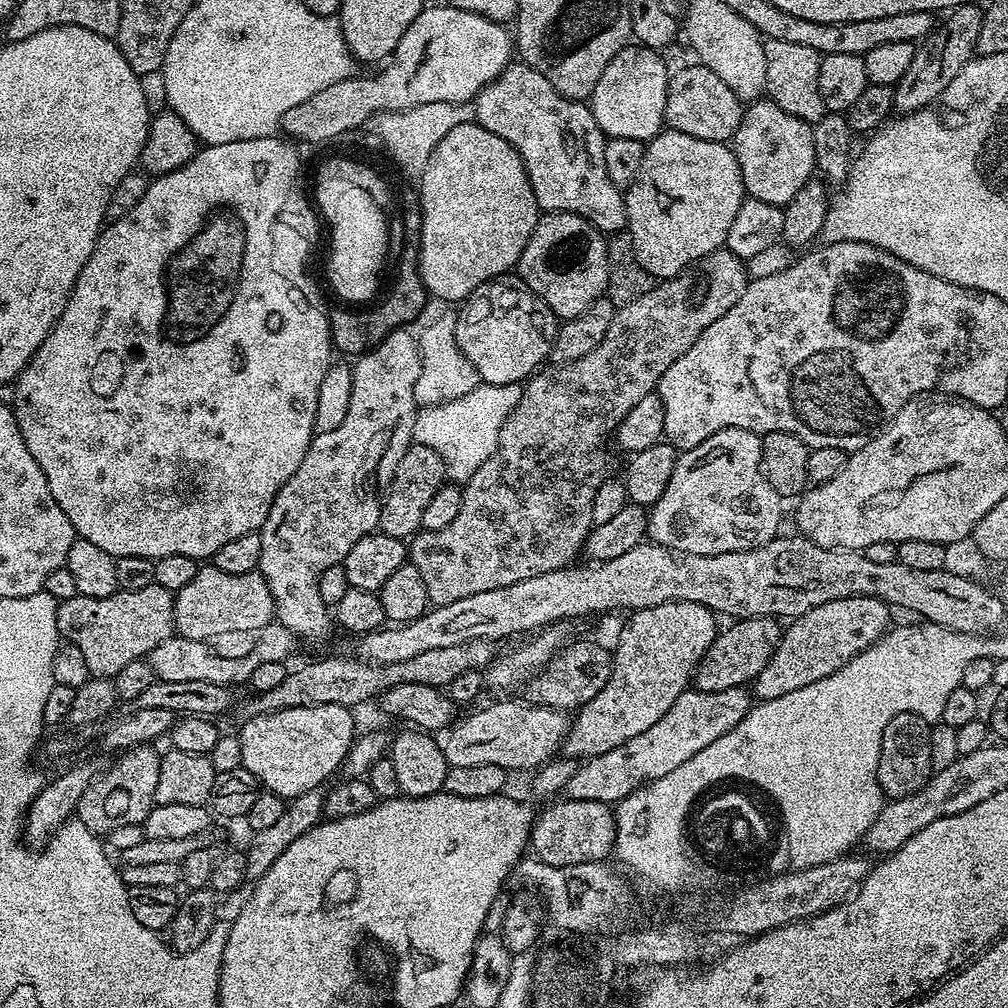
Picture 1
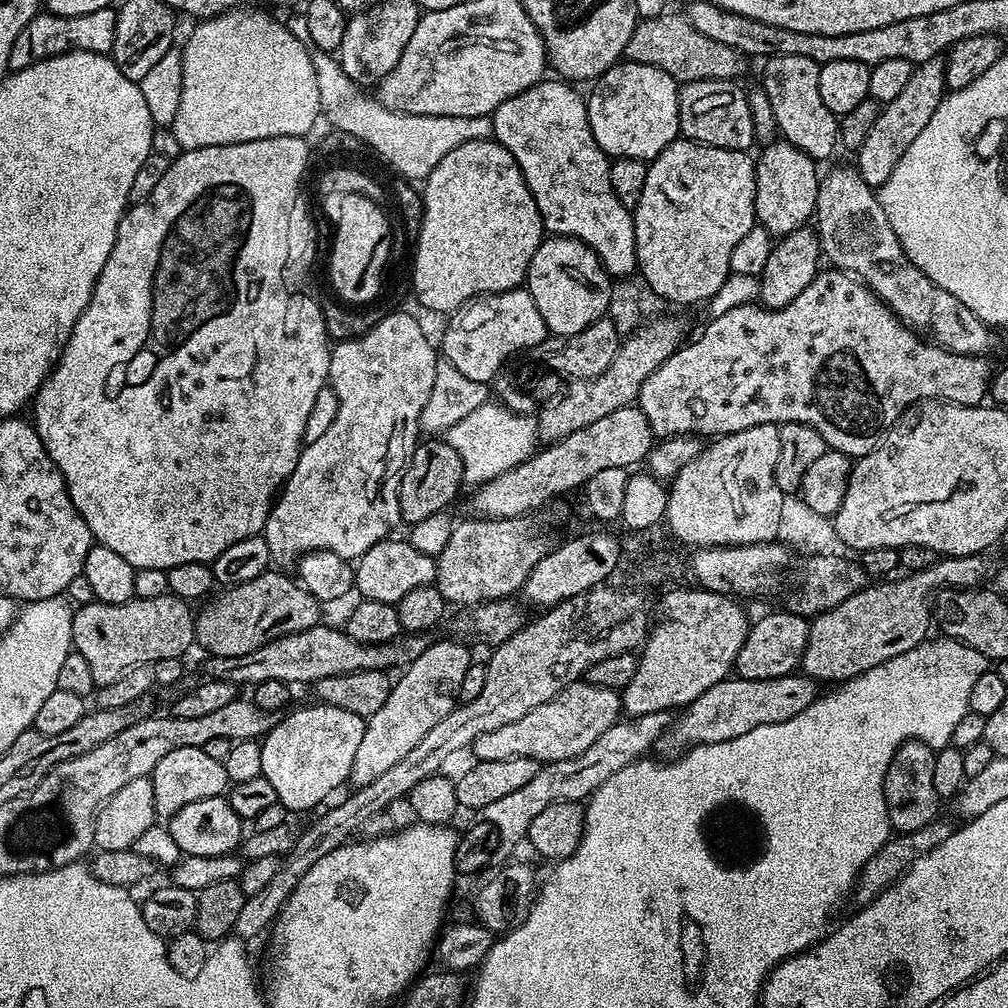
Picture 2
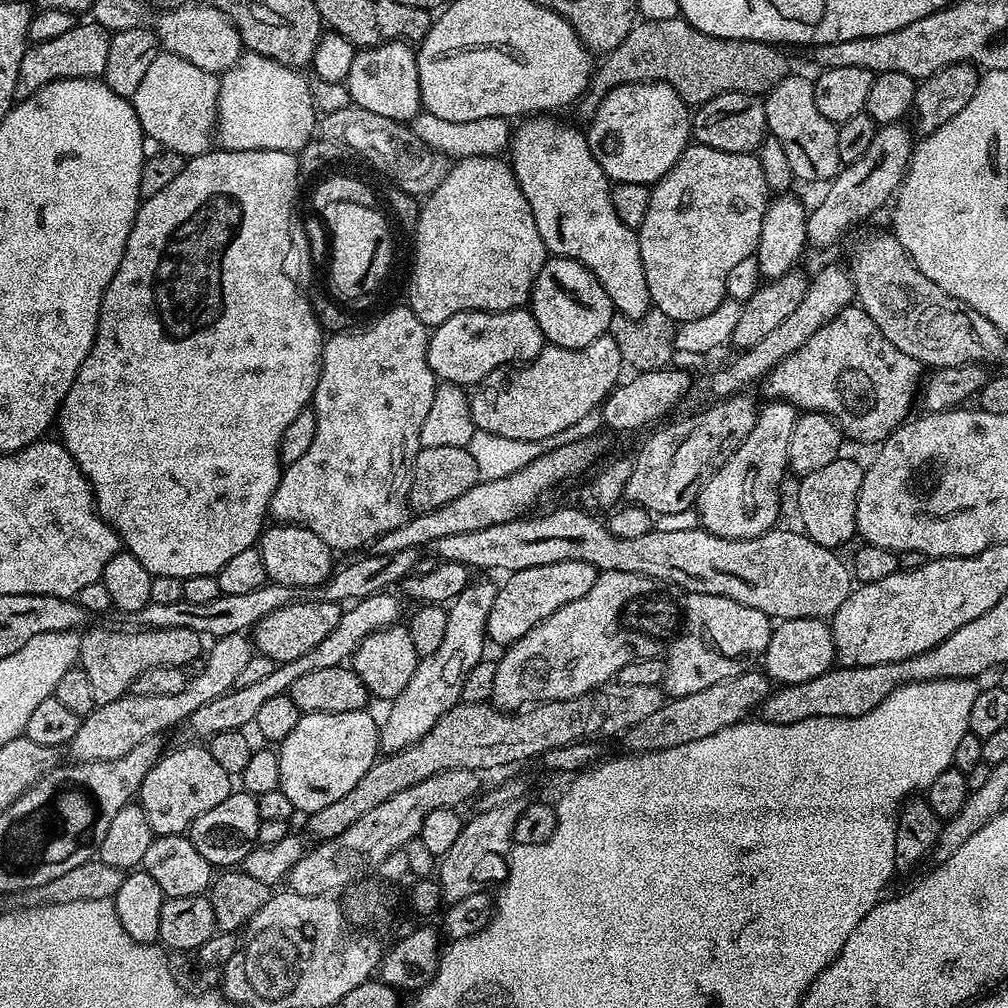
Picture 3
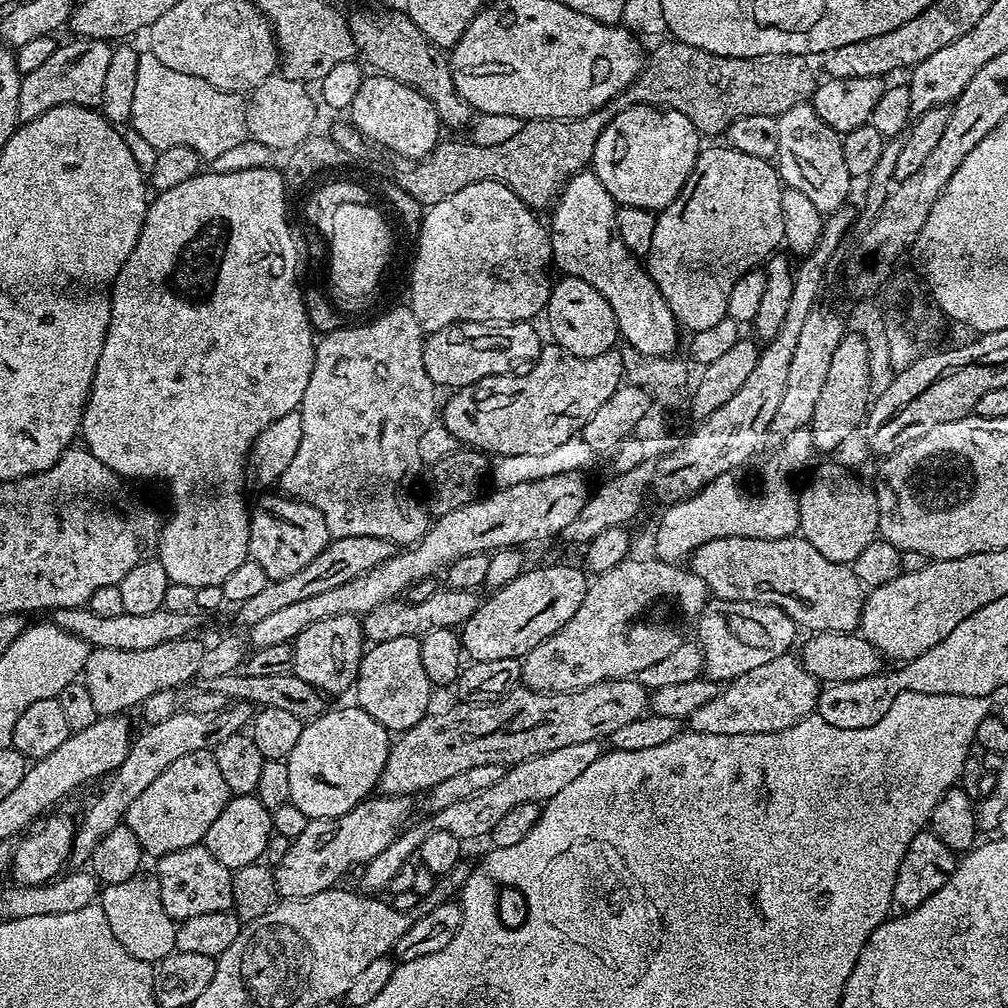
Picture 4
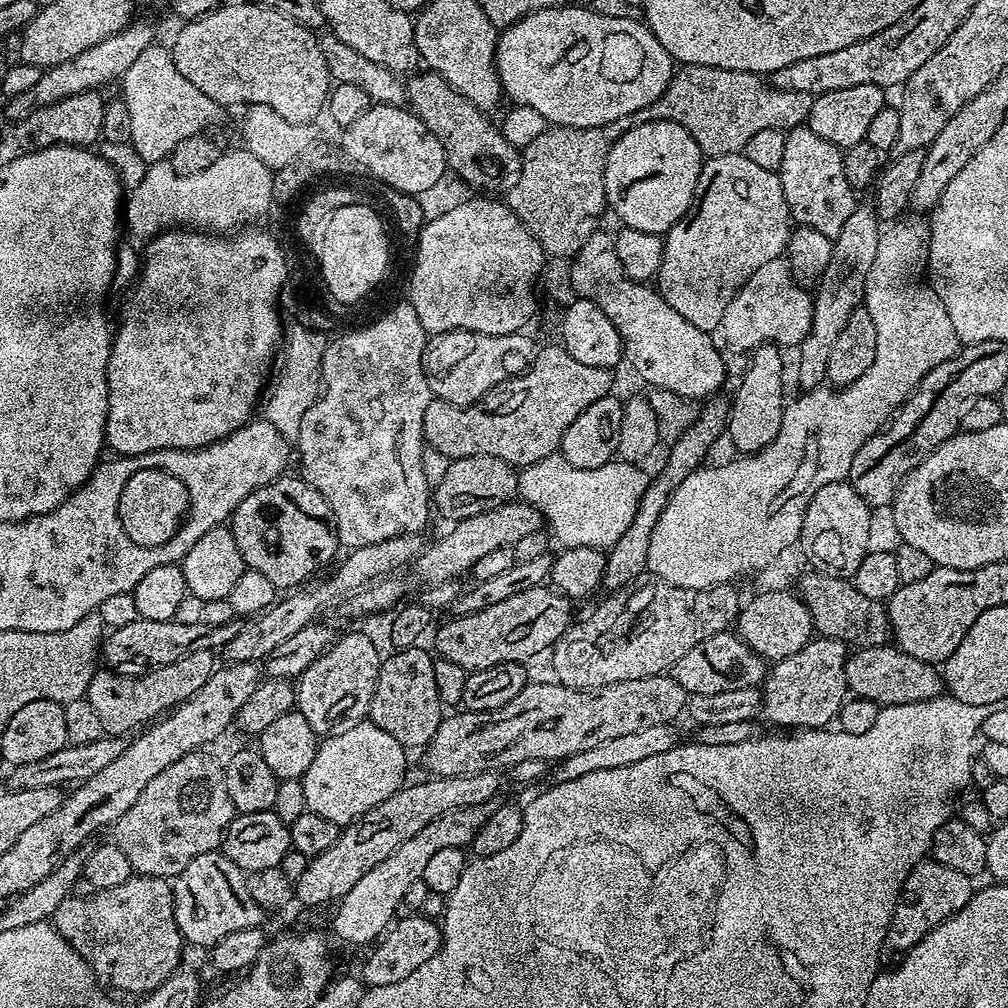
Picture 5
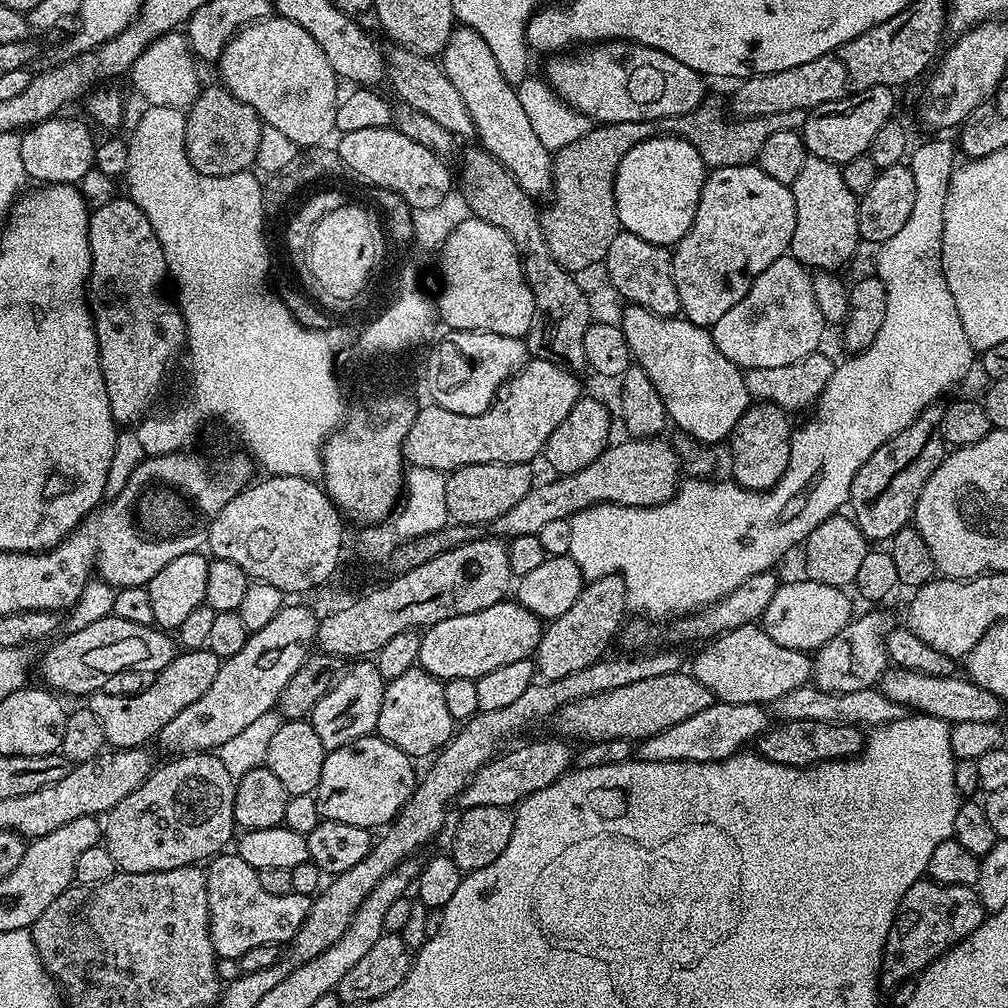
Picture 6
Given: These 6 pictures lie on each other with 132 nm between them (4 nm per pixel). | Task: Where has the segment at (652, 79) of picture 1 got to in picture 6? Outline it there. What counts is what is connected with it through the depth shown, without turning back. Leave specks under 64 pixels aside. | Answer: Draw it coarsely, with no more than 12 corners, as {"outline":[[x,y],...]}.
{"outline":[[681,136],[626,150],[621,229],[674,246],[694,222],[706,166]]}

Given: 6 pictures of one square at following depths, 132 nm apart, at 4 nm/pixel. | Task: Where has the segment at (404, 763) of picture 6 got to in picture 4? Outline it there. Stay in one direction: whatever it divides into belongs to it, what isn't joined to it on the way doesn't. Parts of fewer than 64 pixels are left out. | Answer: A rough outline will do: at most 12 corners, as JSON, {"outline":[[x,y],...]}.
{"outline":[[359,706],[307,721],[286,763],[309,820],[380,783],[390,734]]}

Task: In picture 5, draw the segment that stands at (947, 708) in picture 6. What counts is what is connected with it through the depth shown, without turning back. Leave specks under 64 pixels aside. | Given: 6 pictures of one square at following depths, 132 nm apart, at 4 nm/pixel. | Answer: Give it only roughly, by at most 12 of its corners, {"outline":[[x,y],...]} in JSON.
{"outline":[[891,643],[855,649],[853,697],[881,706],[942,692],[937,665]]}

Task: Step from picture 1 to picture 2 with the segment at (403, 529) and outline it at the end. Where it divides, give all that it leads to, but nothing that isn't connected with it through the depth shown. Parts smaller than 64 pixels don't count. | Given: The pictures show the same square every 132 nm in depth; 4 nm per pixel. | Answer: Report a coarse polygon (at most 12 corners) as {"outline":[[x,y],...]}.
{"outline":[[444,438],[417,443],[400,483],[411,526],[445,511],[465,487]]}

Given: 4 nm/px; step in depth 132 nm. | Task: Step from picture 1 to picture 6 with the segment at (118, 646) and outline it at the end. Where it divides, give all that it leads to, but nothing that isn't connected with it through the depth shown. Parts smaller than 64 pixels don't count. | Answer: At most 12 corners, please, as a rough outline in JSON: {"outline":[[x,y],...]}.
{"outline":[[184,650],[133,696],[91,693],[116,750],[155,741],[210,690],[220,657]]}

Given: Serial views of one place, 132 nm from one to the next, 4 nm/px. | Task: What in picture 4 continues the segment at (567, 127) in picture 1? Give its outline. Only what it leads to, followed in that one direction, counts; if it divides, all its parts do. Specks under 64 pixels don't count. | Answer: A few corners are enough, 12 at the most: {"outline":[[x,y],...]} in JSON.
{"outline":[[595,172],[550,209],[552,263],[594,286],[627,347],[672,356],[678,333],[622,246]]}

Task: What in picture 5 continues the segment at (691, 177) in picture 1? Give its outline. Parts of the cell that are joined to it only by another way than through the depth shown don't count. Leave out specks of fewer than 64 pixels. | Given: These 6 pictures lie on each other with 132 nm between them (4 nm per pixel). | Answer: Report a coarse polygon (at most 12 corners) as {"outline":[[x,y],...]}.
{"outline":[[705,159],[658,291],[715,333],[793,227],[777,173]]}

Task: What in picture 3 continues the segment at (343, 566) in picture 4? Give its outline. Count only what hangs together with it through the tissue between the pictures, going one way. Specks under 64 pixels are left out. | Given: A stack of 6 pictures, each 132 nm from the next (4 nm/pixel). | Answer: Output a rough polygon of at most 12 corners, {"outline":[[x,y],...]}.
{"outline":[[599,435],[557,444],[506,478],[413,515],[373,540],[378,554],[423,549],[521,519],[580,476]]}

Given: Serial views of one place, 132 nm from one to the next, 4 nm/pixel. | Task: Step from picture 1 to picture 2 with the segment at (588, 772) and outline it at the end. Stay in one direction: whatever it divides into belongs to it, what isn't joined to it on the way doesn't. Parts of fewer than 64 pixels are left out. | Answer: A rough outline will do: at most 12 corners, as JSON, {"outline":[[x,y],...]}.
{"outline":[[793,674],[729,678],[668,725],[687,750],[786,722],[810,706],[817,681]]}

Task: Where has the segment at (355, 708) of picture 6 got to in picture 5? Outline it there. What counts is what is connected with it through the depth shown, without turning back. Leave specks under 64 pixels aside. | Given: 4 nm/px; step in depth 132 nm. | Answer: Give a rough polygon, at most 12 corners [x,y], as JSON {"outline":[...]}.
{"outline":[[364,632],[332,642],[298,677],[317,734],[364,718],[382,663]]}

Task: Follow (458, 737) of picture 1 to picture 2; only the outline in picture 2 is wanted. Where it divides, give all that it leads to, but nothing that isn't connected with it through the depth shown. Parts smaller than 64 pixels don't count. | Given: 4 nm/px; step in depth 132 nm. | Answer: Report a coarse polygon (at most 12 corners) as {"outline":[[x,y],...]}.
{"outline":[[566,686],[482,734],[476,760],[582,754],[622,716],[615,688]]}

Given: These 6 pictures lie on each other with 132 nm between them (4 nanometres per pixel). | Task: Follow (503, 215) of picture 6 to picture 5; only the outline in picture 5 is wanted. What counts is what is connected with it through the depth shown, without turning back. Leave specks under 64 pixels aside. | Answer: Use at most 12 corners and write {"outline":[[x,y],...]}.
{"outline":[[438,73],[408,104],[469,189],[504,194],[521,149]]}

